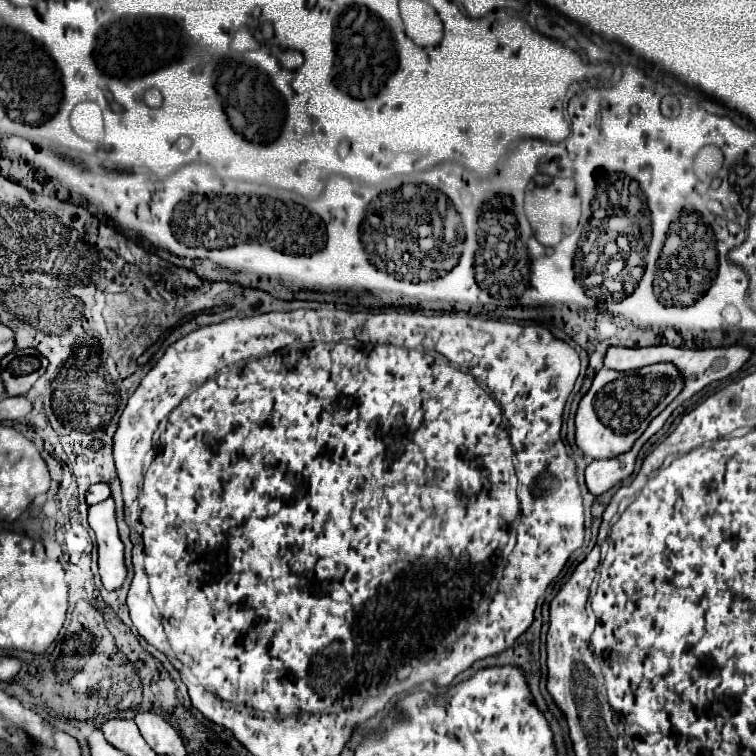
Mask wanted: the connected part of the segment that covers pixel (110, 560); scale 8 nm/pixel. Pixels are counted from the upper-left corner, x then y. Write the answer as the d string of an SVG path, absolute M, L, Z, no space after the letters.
M112 497L90 505L88 523L96 533L98 543L98 571L102 577L102 585L108 591L120 589L126 581L126 565L124 565L124 543L120 541L116 527L116 507Z

